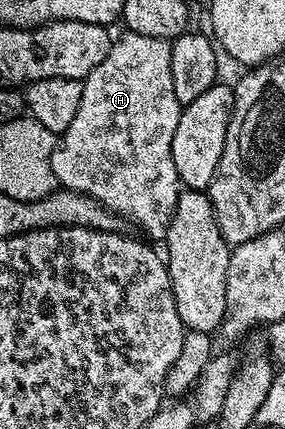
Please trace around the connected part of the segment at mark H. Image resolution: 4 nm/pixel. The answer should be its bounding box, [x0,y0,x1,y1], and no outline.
[51,32,181,240]

